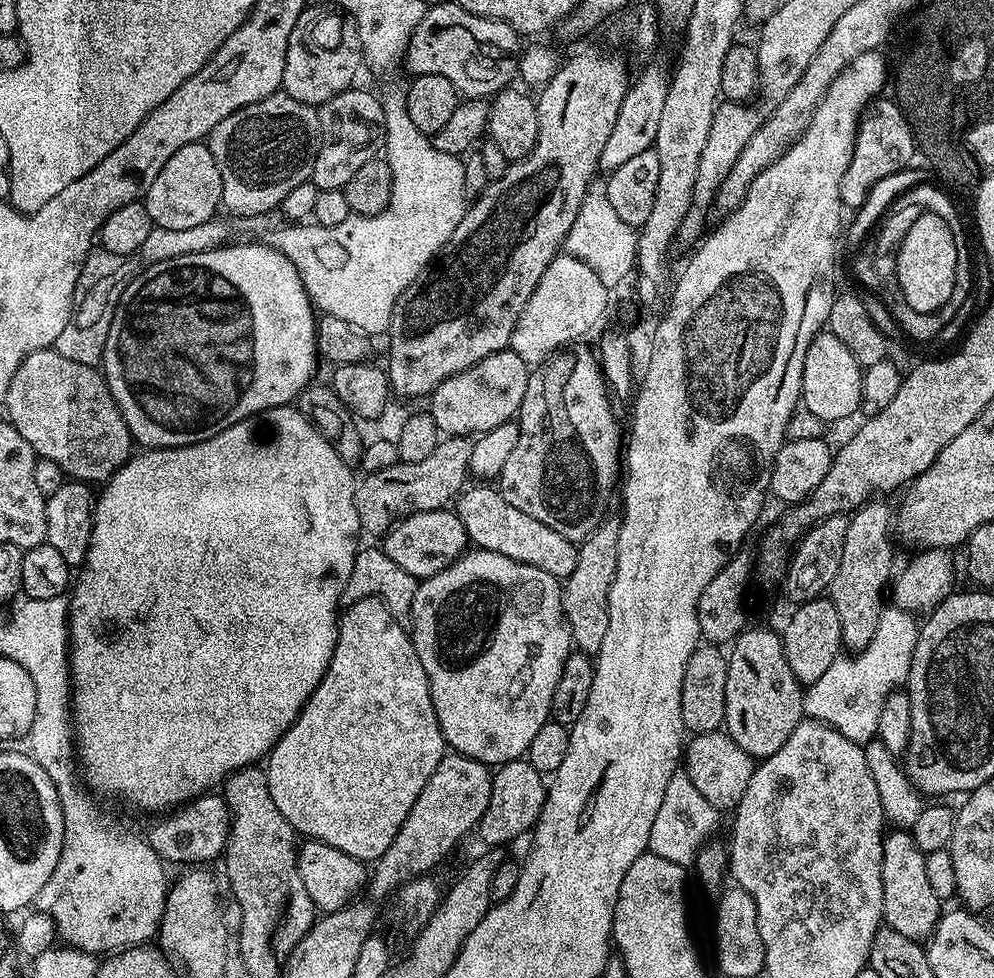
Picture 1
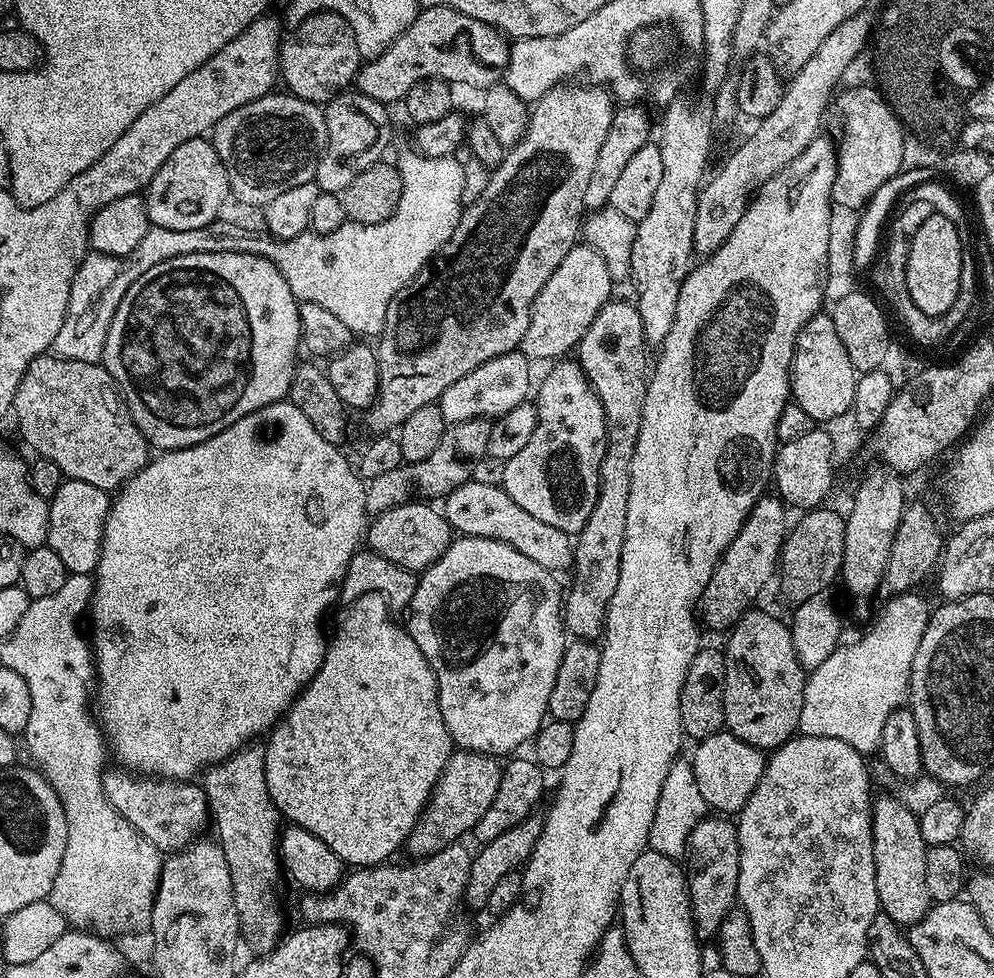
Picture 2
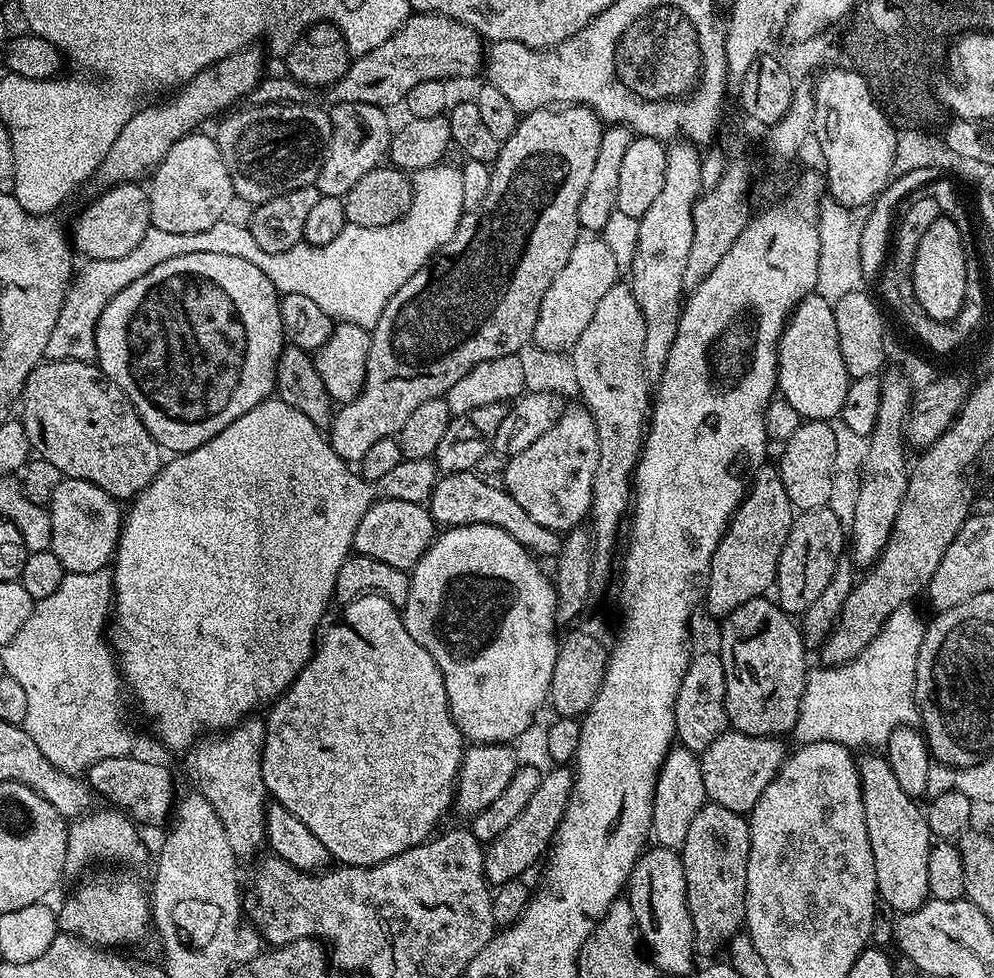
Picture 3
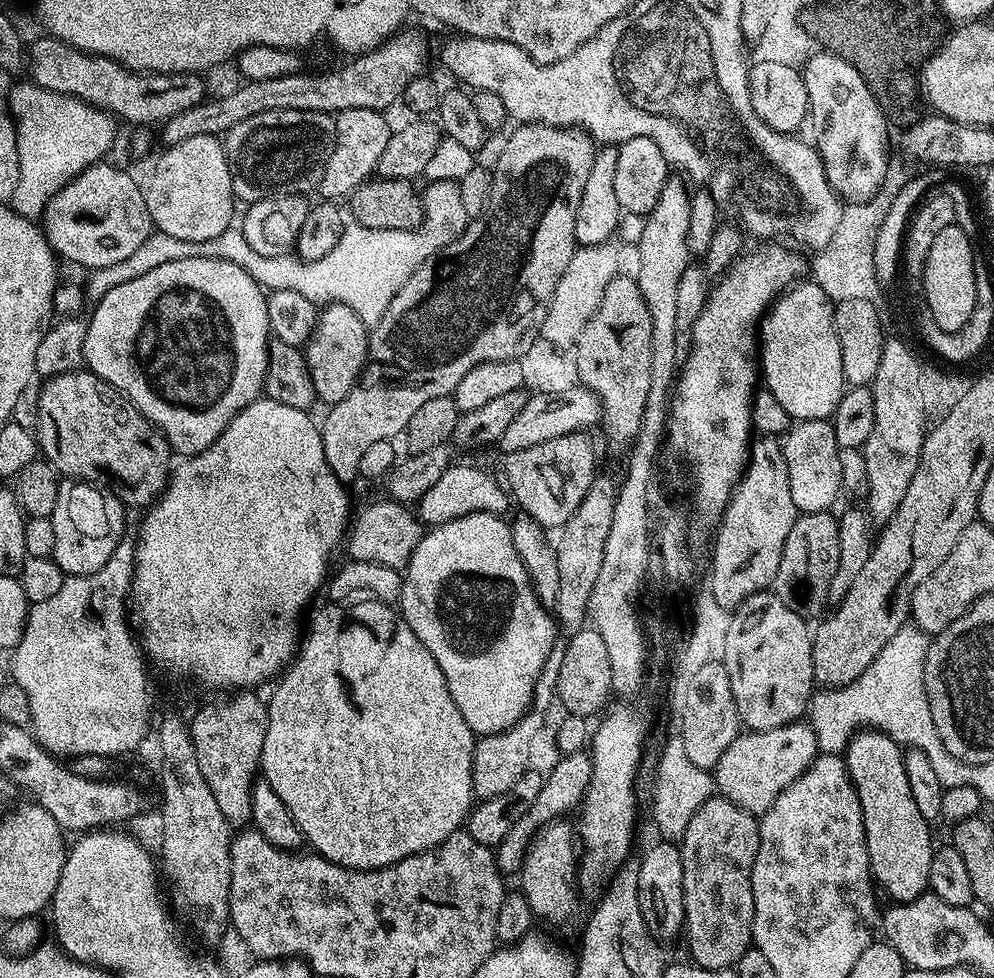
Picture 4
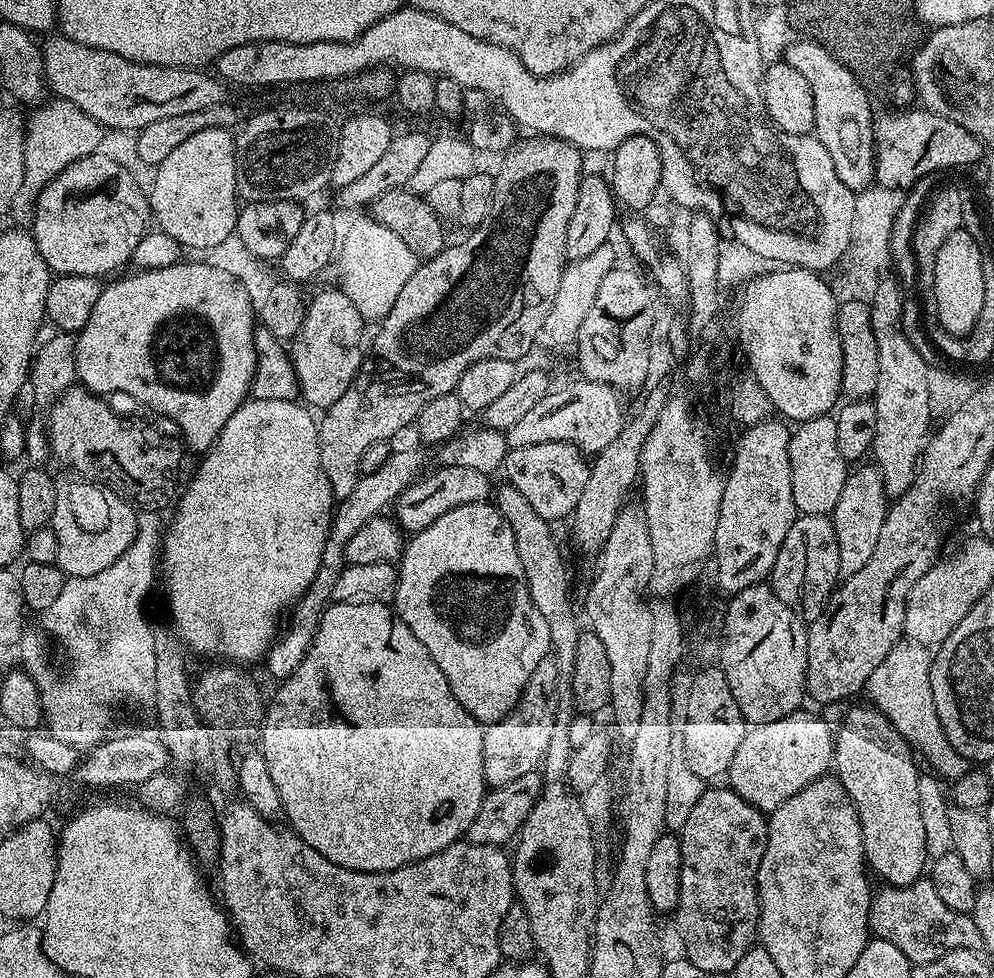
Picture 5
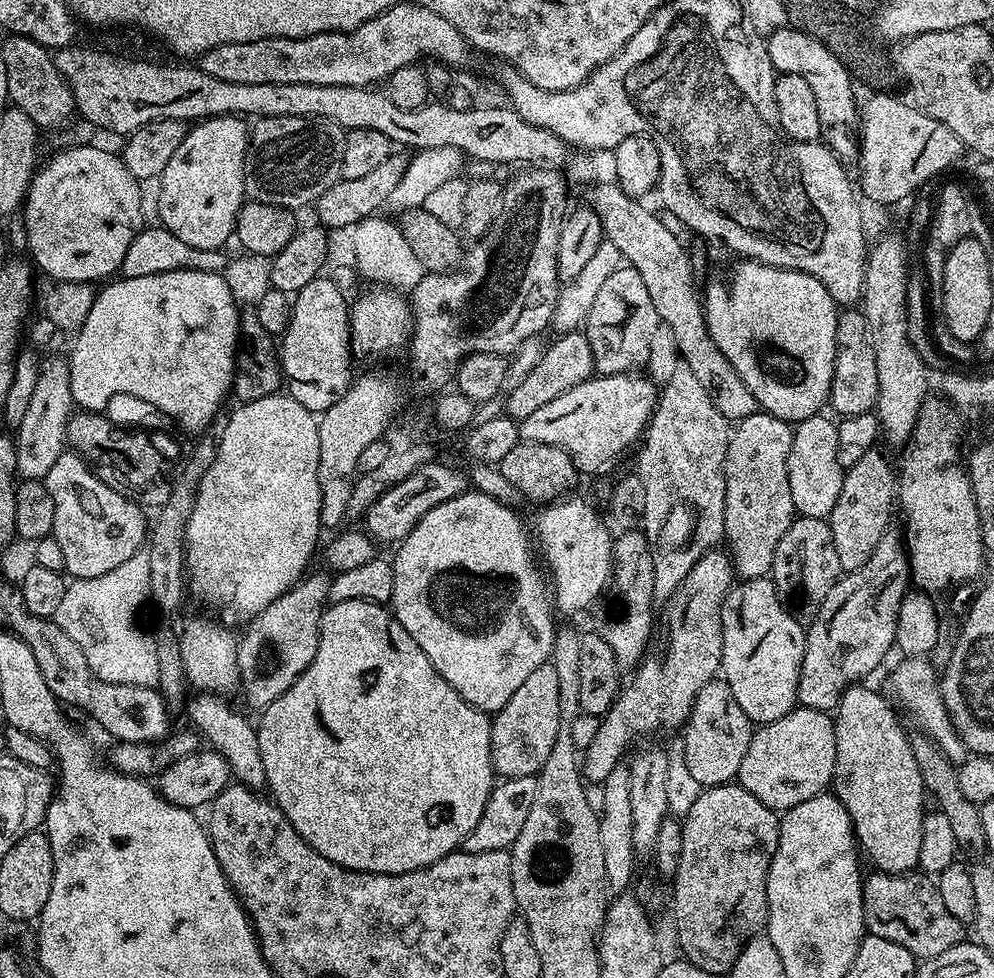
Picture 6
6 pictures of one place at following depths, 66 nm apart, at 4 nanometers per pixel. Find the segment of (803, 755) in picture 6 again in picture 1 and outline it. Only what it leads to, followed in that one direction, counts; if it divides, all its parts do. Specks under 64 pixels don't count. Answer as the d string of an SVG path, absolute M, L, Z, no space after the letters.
M724 730L693 735L687 741L682 757L682 768L687 772L690 782L694 782L694 787L702 793L702 798L706 798L706 802L710 802L710 806L717 810L735 809L742 794L746 794L746 786L750 786L756 765L754 757L746 754L746 750L731 740Z

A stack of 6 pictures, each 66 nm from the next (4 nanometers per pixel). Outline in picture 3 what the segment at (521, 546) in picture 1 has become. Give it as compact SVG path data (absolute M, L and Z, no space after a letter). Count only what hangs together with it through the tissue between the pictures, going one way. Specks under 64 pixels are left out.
M475 471L450 472L437 479L432 491L432 499L426 505L437 525L444 528L457 528L467 524L498 526L502 530L506 530L506 534L510 534L510 538L517 540L533 556L537 558L555 557L560 551L561 533L534 522L534 518L530 518L530 514L526 514L526 510L522 510L522 506L518 506L518 502L514 502L512 495L499 483L496 483L497 485L487 484L482 477L476 475Z

